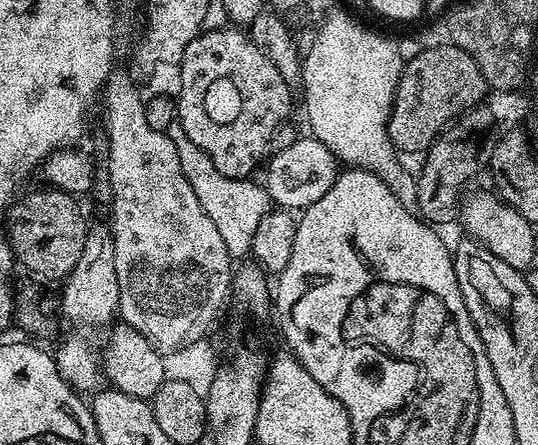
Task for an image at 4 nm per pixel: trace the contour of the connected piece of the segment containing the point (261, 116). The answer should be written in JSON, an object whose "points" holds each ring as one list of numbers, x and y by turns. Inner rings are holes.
{"points":[[226,26,223,28,210,28,198,34,192,42,187,46,187,50,182,54,179,61,179,69,181,68,181,81,177,84,177,96,175,95,175,120,180,124,183,134,187,134,187,138,191,138,191,142,195,142,195,146,199,146,199,150,203,150,203,154,207,154,207,158,211,158,211,162,215,162,215,170,219,170,219,174,223,174,227,178,243,180,252,177,252,172,257,167,262,167,263,161,266,159,268,142,275,131,275,126,279,126,285,120,290,119,289,106,293,102,291,86,283,80,283,76,271,62,266,49,250,38,250,35,237,26]]}

